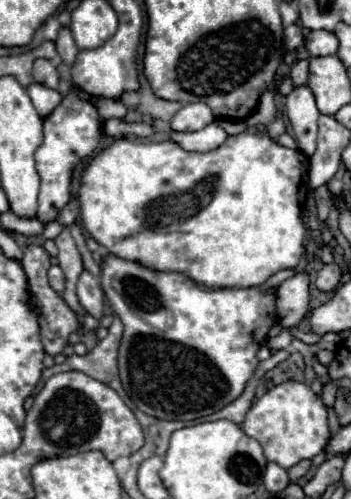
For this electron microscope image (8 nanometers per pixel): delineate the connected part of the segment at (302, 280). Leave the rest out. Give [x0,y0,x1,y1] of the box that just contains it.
[274,273,310,327]

